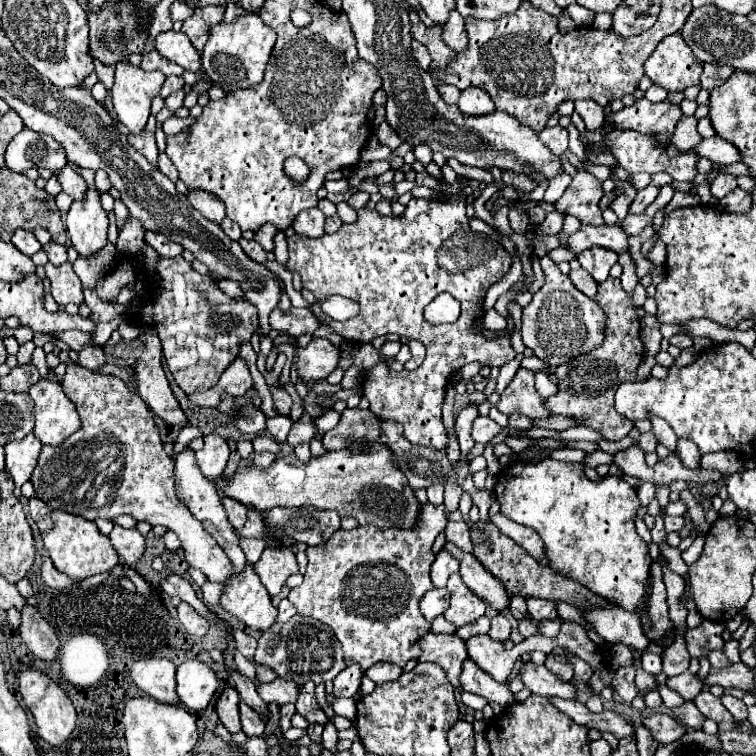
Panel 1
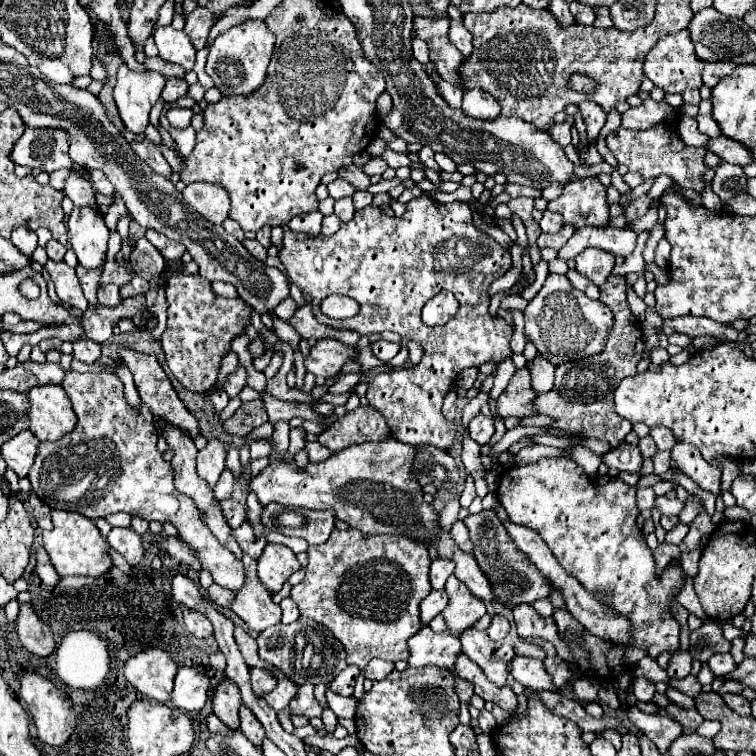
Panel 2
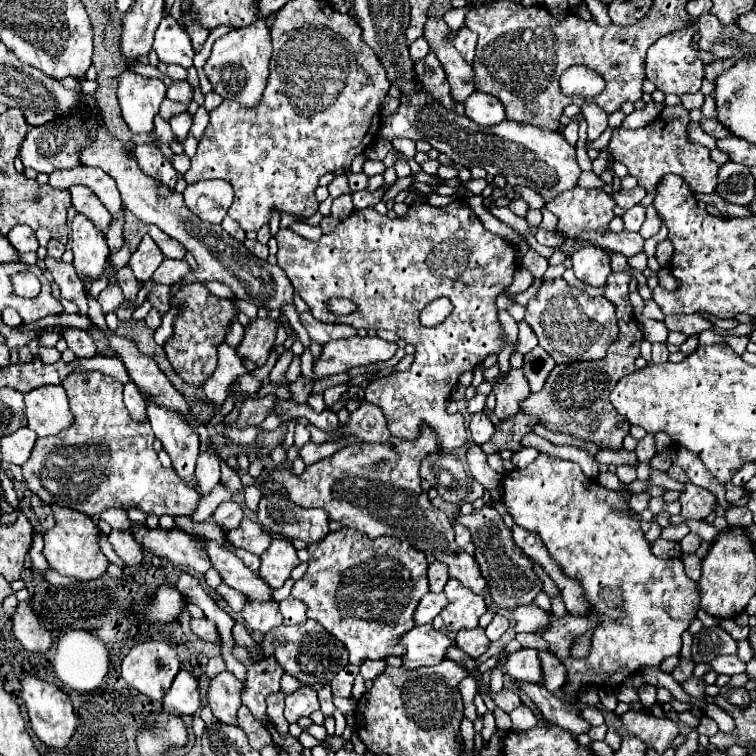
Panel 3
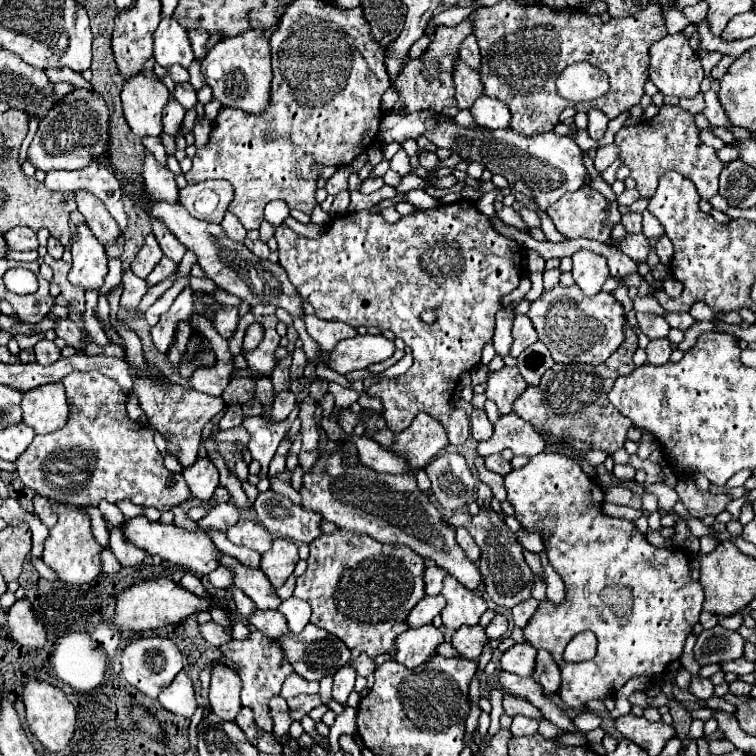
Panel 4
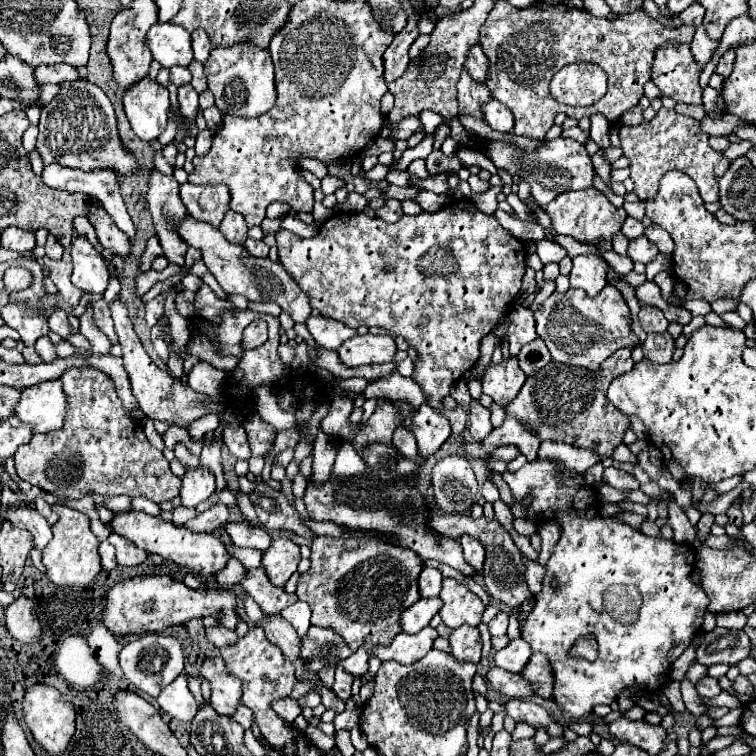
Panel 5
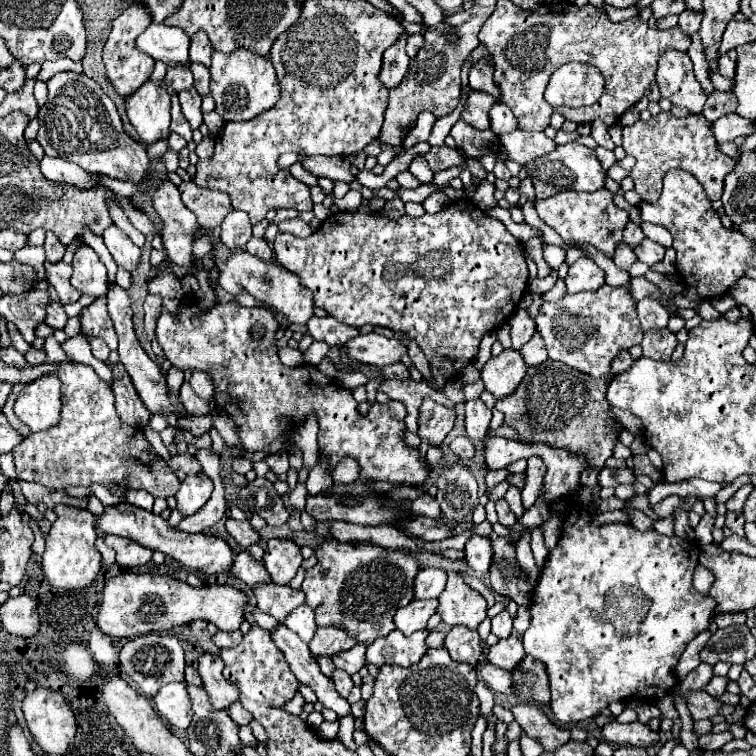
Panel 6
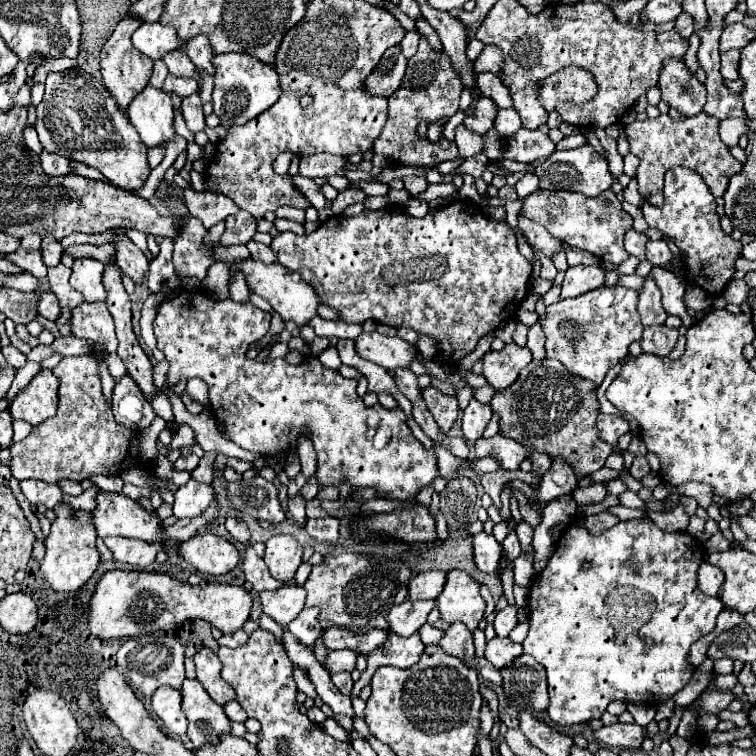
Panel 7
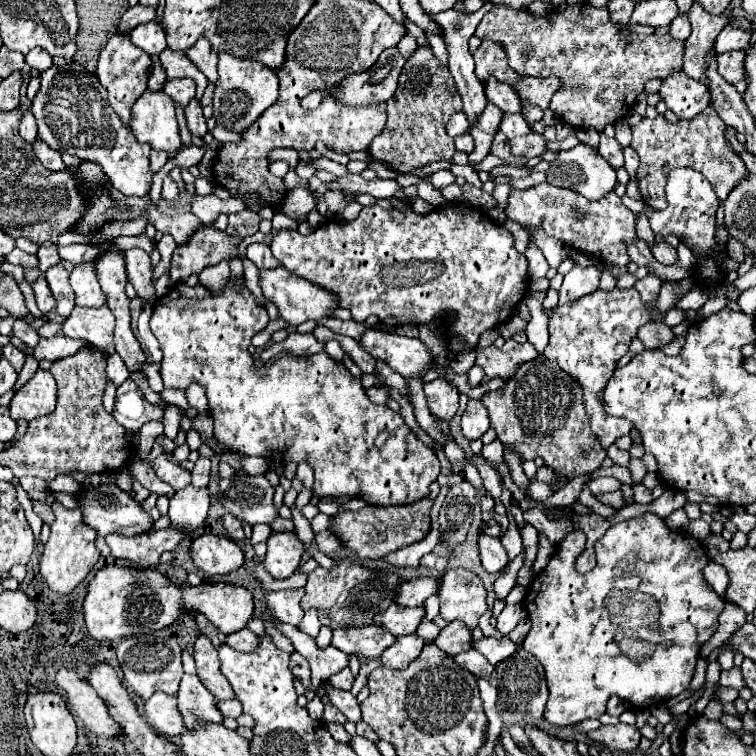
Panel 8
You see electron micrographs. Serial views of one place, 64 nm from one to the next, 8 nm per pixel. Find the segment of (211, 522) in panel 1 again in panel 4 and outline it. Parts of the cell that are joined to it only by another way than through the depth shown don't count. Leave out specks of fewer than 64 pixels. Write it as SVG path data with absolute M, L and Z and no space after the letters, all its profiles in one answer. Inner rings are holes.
M134 380L134 392L140 400L142 410L150 420L150 426L166 438L168 454L174 456L182 468L192 466L198 458L202 428L224 408L224 400L206 396L196 390L186 390L180 384L172 384L172 382L168 382L168 392L164 392L164 388L156 388L156 384L148 384L148 380Z

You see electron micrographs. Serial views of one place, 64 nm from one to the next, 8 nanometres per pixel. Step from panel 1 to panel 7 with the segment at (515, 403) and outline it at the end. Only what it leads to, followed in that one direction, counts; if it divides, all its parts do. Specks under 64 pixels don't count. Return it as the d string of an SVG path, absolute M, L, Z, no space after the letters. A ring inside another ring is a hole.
M506 344L500 352L486 352L484 354L484 378L494 388L494 392L506 390L516 378L520 370L530 364L532 356L528 348L520 348L516 344Z

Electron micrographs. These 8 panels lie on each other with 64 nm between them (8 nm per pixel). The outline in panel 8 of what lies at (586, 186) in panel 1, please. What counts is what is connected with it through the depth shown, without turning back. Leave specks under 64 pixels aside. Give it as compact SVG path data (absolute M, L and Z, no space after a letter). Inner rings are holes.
M546 182L528 190L512 188L506 216L520 222L522 226L542 226L548 236L562 240L566 246L578 252L592 254L598 262L608 262L616 266L626 266L630 262L626 248L628 242L636 240L636 216L622 204L622 200L614 192L608 192L596 202L590 202L578 192L554 188Z

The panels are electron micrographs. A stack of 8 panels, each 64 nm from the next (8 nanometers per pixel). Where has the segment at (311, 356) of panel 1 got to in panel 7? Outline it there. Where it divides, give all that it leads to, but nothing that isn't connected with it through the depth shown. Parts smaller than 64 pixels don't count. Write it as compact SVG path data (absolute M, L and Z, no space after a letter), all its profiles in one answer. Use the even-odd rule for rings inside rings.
M362 332L356 340L356 352L390 370L390 368L406 368L410 366L412 360L416 360L416 350L414 346L410 346L406 340L398 338L398 336L384 336L378 332Z

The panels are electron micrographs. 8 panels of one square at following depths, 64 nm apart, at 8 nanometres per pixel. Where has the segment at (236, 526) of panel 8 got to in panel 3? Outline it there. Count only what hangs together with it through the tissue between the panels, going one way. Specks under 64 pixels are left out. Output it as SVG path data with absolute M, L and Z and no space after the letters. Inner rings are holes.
M242 520L242 524L234 530L228 532L228 540L232 540L232 544L236 548L244 548L256 556L260 556L268 544L272 542L272 536L266 534L258 522L254 520Z

